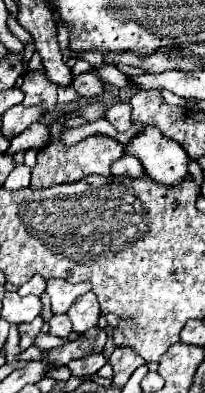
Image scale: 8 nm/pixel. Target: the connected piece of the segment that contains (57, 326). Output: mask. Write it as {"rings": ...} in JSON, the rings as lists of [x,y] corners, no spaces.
{"rings":[[[66,314],[52,316],[52,320],[48,324],[50,324],[50,334],[58,336],[58,338],[66,338],[72,332],[72,324],[70,324],[70,318]]]}

